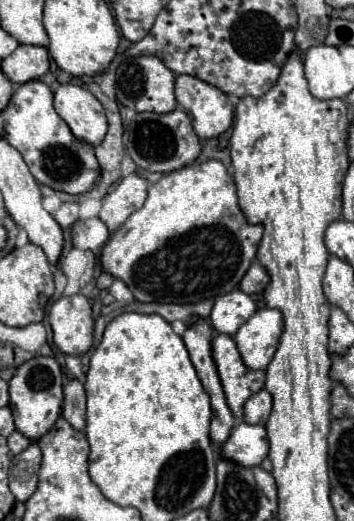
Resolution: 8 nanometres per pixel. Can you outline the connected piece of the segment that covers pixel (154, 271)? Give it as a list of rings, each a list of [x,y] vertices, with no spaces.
[[[208,160],[170,172],[152,184],[144,206],[136,210],[104,244],[100,252],[100,266],[102,272],[122,280],[140,302],[194,304],[198,300],[218,298],[232,292],[238,286],[238,280],[246,274],[246,268],[250,268],[260,238],[262,226],[254,226],[244,220],[244,214],[238,208],[236,186],[224,164]]]

